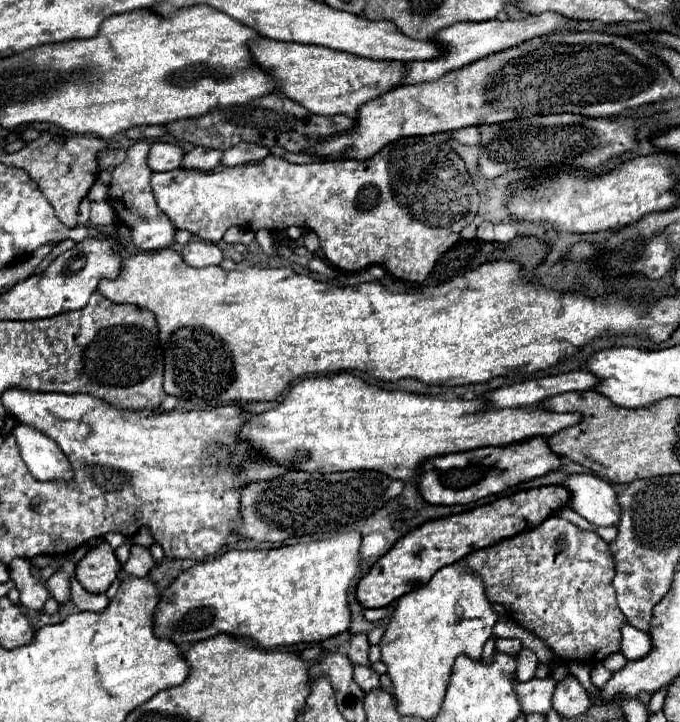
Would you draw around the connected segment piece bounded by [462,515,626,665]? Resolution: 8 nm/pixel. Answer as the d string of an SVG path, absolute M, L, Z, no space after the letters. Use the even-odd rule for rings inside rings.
M552 515L538 527L526 529L514 537L508 537L506 541L498 541L490 547L478 549L462 561L470 569L476 569L476 573L480 573L490 601L504 605L516 623L544 639L558 659L578 659L586 661L588 665L596 665L602 663L610 653L616 653L620 649L620 627L626 623L626 617L624 613L620 613L614 597L614 559L608 551L608 543L596 533L582 531L574 523Z

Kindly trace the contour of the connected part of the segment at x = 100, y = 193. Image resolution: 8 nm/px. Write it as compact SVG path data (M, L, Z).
M96 183L96 185L90 189L88 199L90 199L90 201L106 201L106 199L108 199L108 185Z

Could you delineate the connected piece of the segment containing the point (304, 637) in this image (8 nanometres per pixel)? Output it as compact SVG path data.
M356 531L350 533L338 533L330 539L324 541L312 541L312 543L296 543L296 545L288 545L288 547L276 547L276 549L254 549L254 551L228 551L216 559L210 561L202 561L196 563L194 567L190 567L188 571L184 571L182 575L178 575L178 579L174 579L160 595L160 603L156 607L156 623L154 623L154 631L156 637L162 639L170 639L176 645L188 645L188 643L196 643L208 637L214 637L218 633L226 633L230 637L240 637L240 639L252 639L256 641L260 647L272 649L278 645L296 645L296 643L318 643L324 641L332 635L338 635L342 631L348 629L350 623L350 609L348 609L348 599L346 599L346 589L350 585L350 581L354 579L358 565L360 565L360 557L358 557L358 547L360 547L362 535Z

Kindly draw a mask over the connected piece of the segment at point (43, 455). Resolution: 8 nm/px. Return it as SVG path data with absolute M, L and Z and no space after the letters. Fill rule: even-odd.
M18 425L14 429L14 437L18 441L24 463L30 473L40 481L70 481L72 467L64 457L62 449L54 445L54 441L40 433L40 429L32 429L28 425Z

